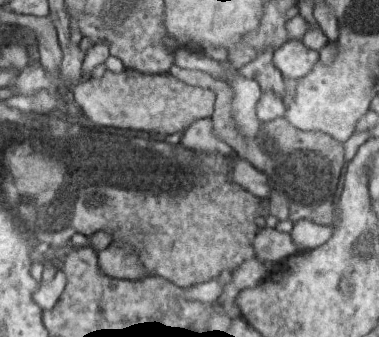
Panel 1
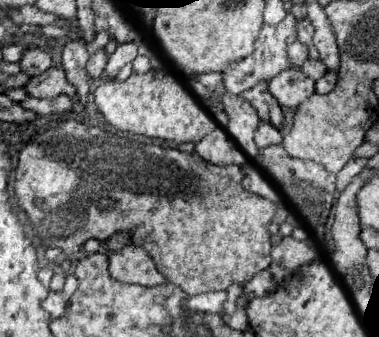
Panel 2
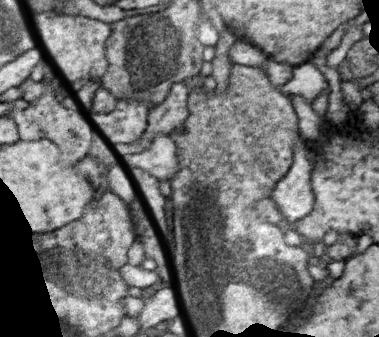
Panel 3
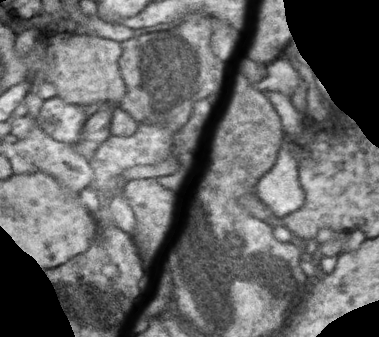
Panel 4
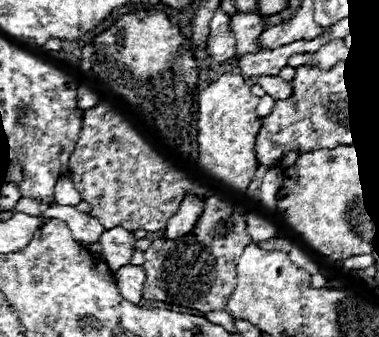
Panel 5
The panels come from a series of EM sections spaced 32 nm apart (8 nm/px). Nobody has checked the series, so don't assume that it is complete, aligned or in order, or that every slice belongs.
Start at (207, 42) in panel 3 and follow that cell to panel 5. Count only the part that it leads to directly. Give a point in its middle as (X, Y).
(129, 282)

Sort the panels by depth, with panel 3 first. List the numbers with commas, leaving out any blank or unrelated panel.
3, 4, 2, 1, 5

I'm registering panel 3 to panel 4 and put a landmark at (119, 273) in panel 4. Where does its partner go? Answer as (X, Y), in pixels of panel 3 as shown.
(110, 241)

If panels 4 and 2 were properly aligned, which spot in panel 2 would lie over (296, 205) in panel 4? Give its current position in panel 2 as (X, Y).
(113, 271)

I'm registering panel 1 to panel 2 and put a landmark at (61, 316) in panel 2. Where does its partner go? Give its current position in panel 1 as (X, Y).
(54, 310)

